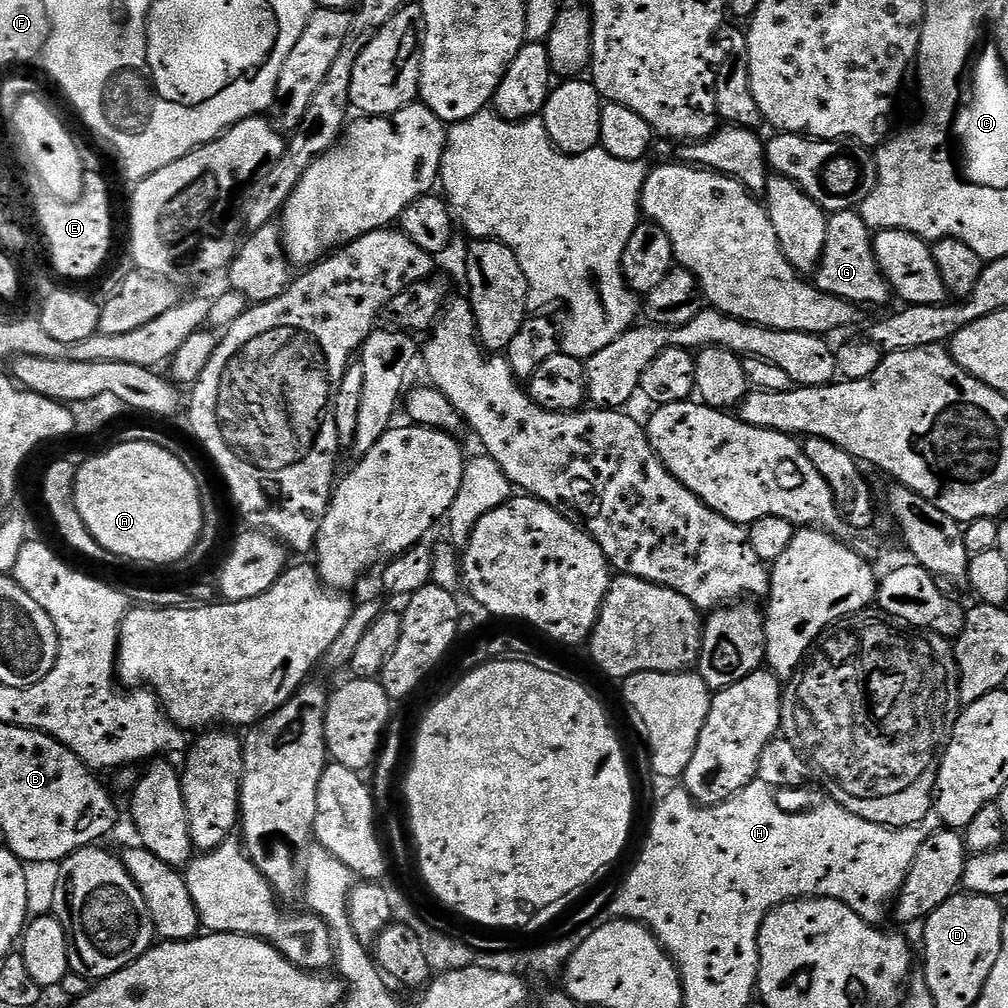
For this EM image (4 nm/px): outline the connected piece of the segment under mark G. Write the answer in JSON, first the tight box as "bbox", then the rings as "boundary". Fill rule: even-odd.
{"bbox":[814,211,890,308],"boundary":[[[859,211],[833,212],[828,217],[826,246],[820,266],[814,273],[814,283],[820,291],[842,298],[857,306],[873,304],[880,308],[890,297],[890,289],[874,254],[873,229],[861,218]]]}

